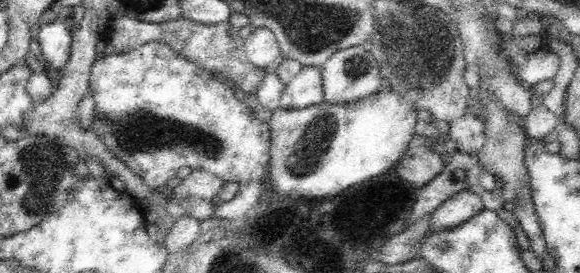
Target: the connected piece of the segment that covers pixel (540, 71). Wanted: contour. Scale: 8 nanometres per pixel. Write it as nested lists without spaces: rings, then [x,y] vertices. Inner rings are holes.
[[[544,47],[528,53],[527,60],[515,68],[515,74],[531,88],[542,80],[552,79],[558,71],[559,55]]]

